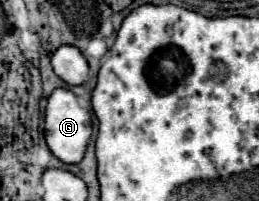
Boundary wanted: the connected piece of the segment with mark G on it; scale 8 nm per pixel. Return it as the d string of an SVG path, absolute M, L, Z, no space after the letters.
M62 87L56 89L46 105L46 123L44 123L44 131L46 131L46 143L50 147L50 151L66 165L76 165L82 161L84 153L86 153L86 145L90 141L92 135L92 121L90 121L90 113L86 109L82 109L78 105L76 95Z

